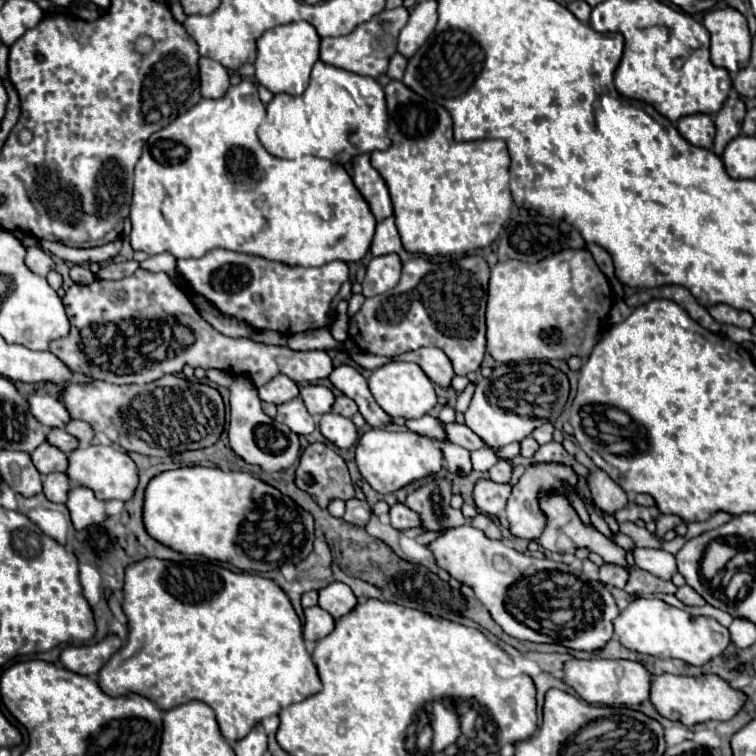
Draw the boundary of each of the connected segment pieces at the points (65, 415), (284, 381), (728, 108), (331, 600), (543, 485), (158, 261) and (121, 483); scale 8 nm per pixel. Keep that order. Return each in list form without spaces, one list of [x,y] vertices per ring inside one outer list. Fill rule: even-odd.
[[[33,394],[27,398],[31,406],[31,414],[43,422],[47,428],[65,428],[71,422],[69,410],[65,408],[61,398],[49,396],[49,394]]]
[[[283,374],[275,376],[271,382],[267,382],[265,386],[259,388],[259,398],[263,402],[271,402],[271,404],[277,404],[277,406],[293,400],[295,396],[299,396],[299,386]]]
[[[729,96],[729,100],[723,104],[723,108],[715,114],[715,126],[717,126],[717,136],[713,142],[713,152],[717,156],[723,154],[725,146],[741,134],[741,124],[745,118],[745,104],[739,100],[739,96]]]
[[[333,582],[319,590],[319,606],[327,610],[333,618],[349,614],[355,608],[355,604],[357,604],[355,594],[351,592],[349,586],[341,582]]]
[[[549,462],[549,464],[527,466],[523,476],[519,478],[519,482],[513,486],[513,492],[511,492],[511,496],[507,500],[507,508],[505,508],[507,520],[511,524],[511,528],[509,528],[511,534],[517,536],[517,538],[525,538],[525,540],[539,540],[539,536],[543,534],[543,530],[547,526],[547,516],[539,506],[541,494],[545,494],[545,496],[559,494],[559,496],[567,498],[567,492],[569,492],[569,494],[577,494],[581,498],[577,484],[579,484],[579,476],[569,464]]]
[[[167,252],[157,254],[157,256],[149,256],[147,260],[141,262],[141,268],[151,270],[151,272],[167,272],[167,274],[171,274],[171,278],[173,278],[181,288],[185,288],[185,282],[175,274],[175,258],[173,258],[171,254],[167,254]]]
[[[87,446],[77,448],[69,454],[69,468],[67,476],[73,482],[79,482],[81,486],[87,486],[93,490],[97,500],[131,500],[137,484],[139,484],[139,472],[135,462],[129,458],[129,454],[119,446]]]

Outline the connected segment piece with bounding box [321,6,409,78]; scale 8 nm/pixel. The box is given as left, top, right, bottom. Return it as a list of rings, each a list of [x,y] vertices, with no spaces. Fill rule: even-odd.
[[[405,6],[395,8],[395,10],[383,10],[369,22],[361,24],[347,36],[337,36],[337,38],[323,38],[321,40],[321,60],[325,64],[355,72],[359,76],[371,76],[379,78],[381,74],[387,72],[391,56],[397,52],[397,38],[401,28],[407,24],[409,12]]]

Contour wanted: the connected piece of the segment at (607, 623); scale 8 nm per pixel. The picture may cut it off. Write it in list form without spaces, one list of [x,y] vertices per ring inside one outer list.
[[[463,524],[459,528],[451,528],[439,538],[435,538],[429,546],[431,554],[437,560],[437,566],[447,570],[451,578],[459,580],[465,586],[471,586],[475,596],[481,600],[481,604],[489,610],[491,618],[505,630],[505,634],[517,638],[517,640],[529,640],[529,642],[545,642],[545,644],[561,644],[565,648],[573,650],[587,650],[595,652],[601,650],[611,638],[613,638],[613,620],[619,616],[619,608],[615,604],[615,598],[605,586],[597,586],[589,582],[579,570],[573,574],[567,564],[553,562],[549,558],[535,560],[531,556],[525,556],[509,546],[505,546],[501,540],[487,538],[479,528],[473,524]]]

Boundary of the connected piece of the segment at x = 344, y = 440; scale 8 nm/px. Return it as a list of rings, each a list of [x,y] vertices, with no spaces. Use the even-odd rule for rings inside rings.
[[[335,412],[321,416],[319,430],[337,448],[351,448],[359,438],[355,424],[349,418],[343,418],[341,414],[335,414]]]

